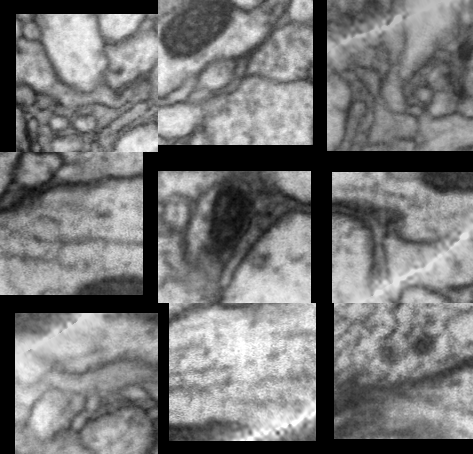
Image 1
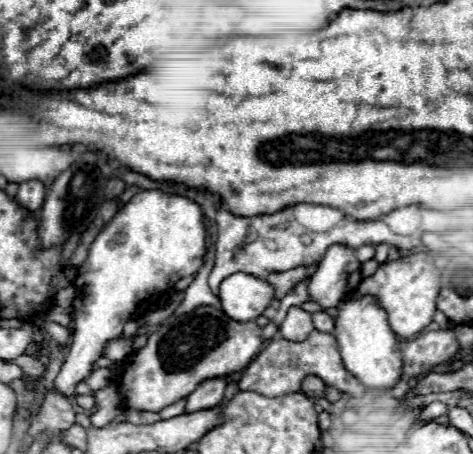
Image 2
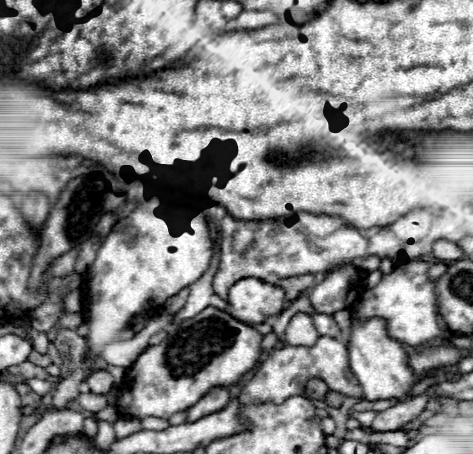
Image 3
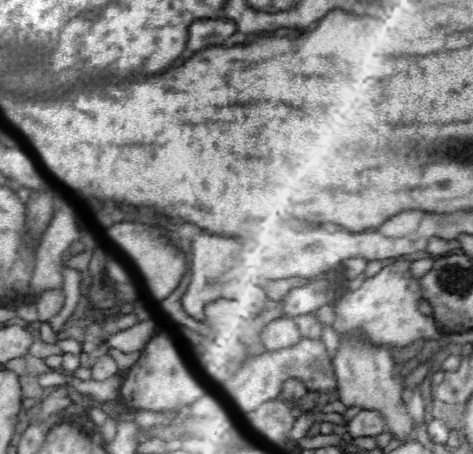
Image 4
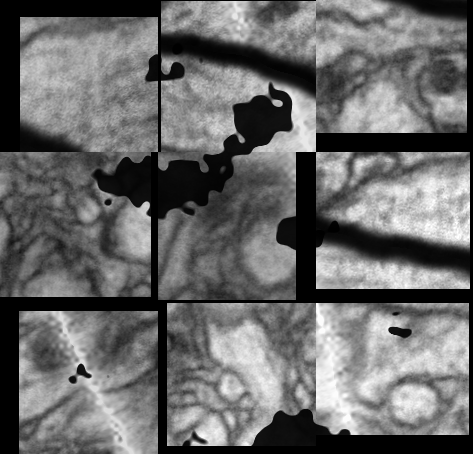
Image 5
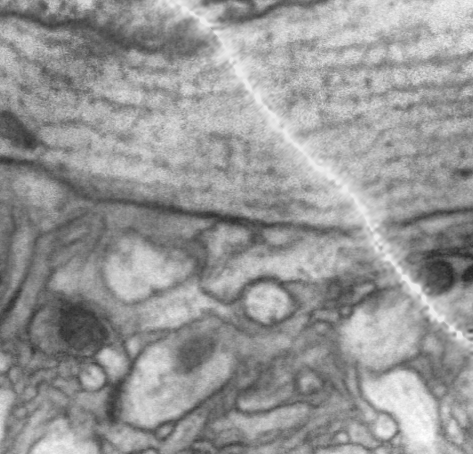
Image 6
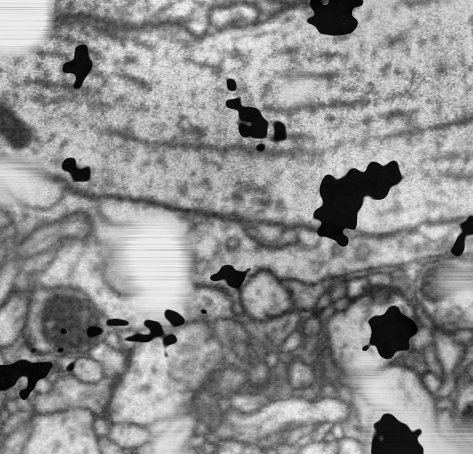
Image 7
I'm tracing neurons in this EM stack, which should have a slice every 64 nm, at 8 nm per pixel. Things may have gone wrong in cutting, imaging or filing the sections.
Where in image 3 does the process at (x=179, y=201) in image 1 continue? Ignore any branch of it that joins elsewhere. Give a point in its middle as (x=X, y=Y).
(x=35, y=207)

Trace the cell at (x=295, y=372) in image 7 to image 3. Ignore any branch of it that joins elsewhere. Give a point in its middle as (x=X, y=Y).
(x=316, y=389)

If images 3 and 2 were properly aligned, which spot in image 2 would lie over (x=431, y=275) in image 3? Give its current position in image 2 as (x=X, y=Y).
(x=425, y=270)

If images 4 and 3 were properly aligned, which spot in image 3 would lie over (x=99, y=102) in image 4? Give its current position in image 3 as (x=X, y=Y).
(x=124, y=88)

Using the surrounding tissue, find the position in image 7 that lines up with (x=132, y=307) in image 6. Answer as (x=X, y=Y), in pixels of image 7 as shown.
(x=127, y=302)

